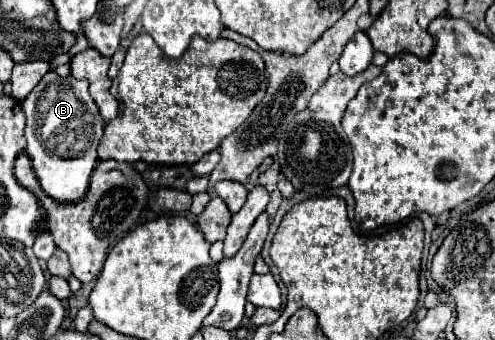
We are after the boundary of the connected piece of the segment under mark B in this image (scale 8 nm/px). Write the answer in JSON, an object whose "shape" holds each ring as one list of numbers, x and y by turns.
{"shape":[[48,72,22,100,22,108,26,112,26,154,32,158,44,192,58,202,78,202,88,190,90,174,98,162,96,148,106,126,88,92,88,80,62,78,56,72]]}

